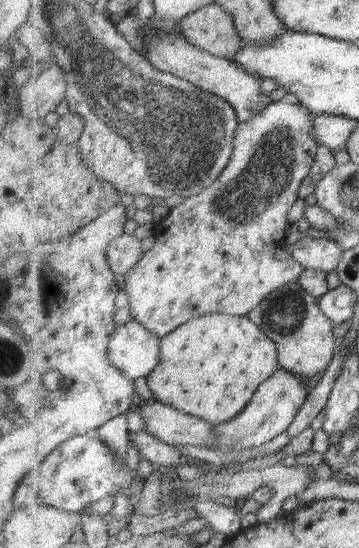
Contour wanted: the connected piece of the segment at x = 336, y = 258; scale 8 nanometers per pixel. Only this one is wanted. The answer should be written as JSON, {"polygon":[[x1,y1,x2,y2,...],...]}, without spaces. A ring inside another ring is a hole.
{"polygon":[[302,237,292,246,292,258,305,269,316,269,325,273,337,270,343,257,342,248,333,240]]}

